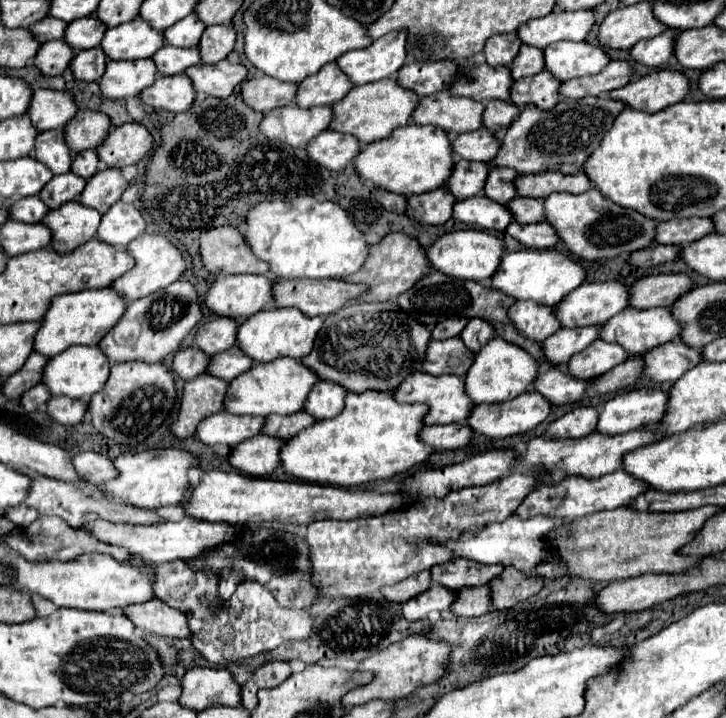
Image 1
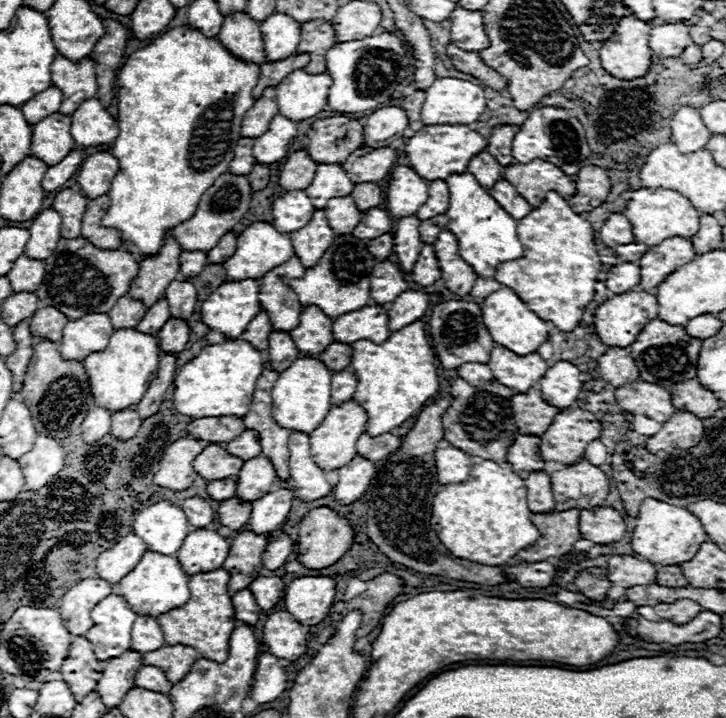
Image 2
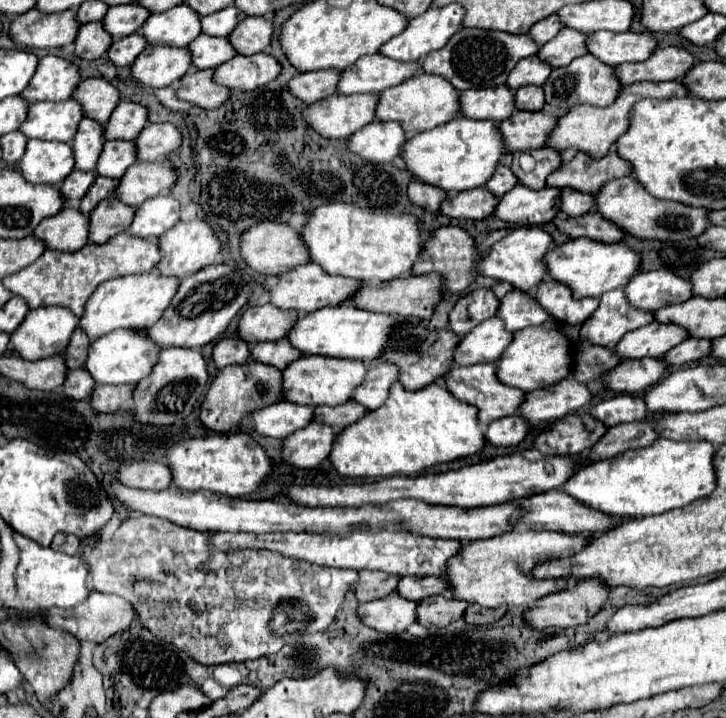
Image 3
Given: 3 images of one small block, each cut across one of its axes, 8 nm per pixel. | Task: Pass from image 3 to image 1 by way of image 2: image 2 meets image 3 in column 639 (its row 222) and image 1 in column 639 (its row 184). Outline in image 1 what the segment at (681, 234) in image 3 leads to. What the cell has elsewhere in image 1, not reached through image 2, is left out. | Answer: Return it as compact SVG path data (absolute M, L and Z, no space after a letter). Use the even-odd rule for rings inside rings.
M596 188L584 194L552 194L544 200L546 204L546 220L556 228L560 242L568 252L582 260L598 260L598 258L616 258L620 254L644 250L654 246L658 220L648 218L636 210L618 206L606 196L602 196Z

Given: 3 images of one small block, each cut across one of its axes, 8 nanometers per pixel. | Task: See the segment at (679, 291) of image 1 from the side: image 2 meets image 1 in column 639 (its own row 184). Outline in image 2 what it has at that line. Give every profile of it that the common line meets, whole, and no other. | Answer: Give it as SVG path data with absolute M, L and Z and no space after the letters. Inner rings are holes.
M296 150L288 154L288 160L282 166L280 172L280 186L284 190L304 190L310 186L314 172L316 172L316 162L310 158L306 150Z

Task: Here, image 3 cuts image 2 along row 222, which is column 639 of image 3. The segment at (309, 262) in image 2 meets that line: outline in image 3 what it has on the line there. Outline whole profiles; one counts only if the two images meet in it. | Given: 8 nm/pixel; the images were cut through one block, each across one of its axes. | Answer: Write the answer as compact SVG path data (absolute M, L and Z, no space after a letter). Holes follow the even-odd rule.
M614 290L600 296L600 306L594 316L584 322L580 336L592 344L614 348L626 332L642 328L650 322L654 322L654 312L634 308L626 300L624 290Z

